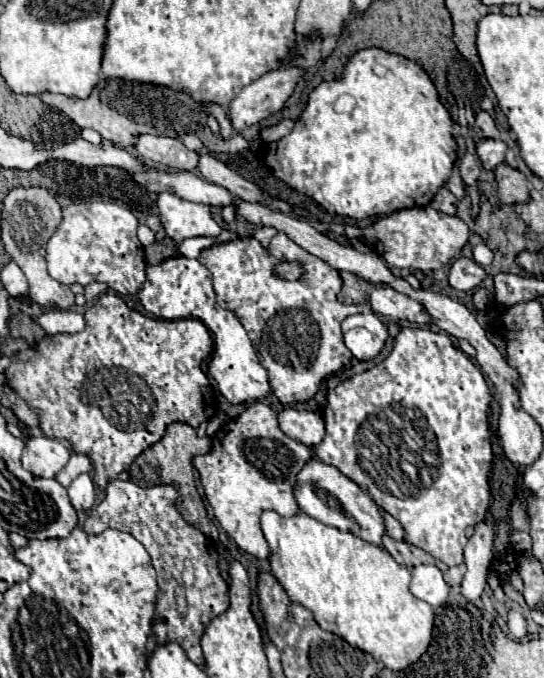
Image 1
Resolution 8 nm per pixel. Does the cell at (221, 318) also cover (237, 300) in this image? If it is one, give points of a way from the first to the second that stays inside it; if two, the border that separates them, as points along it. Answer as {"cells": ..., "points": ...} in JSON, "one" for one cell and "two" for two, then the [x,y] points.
{"cells":"two","points":[[198,258],[211,272],[216,302],[223,309],[233,312],[245,328],[245,331],[247,331],[261,365],[267,370],[269,382]]}

